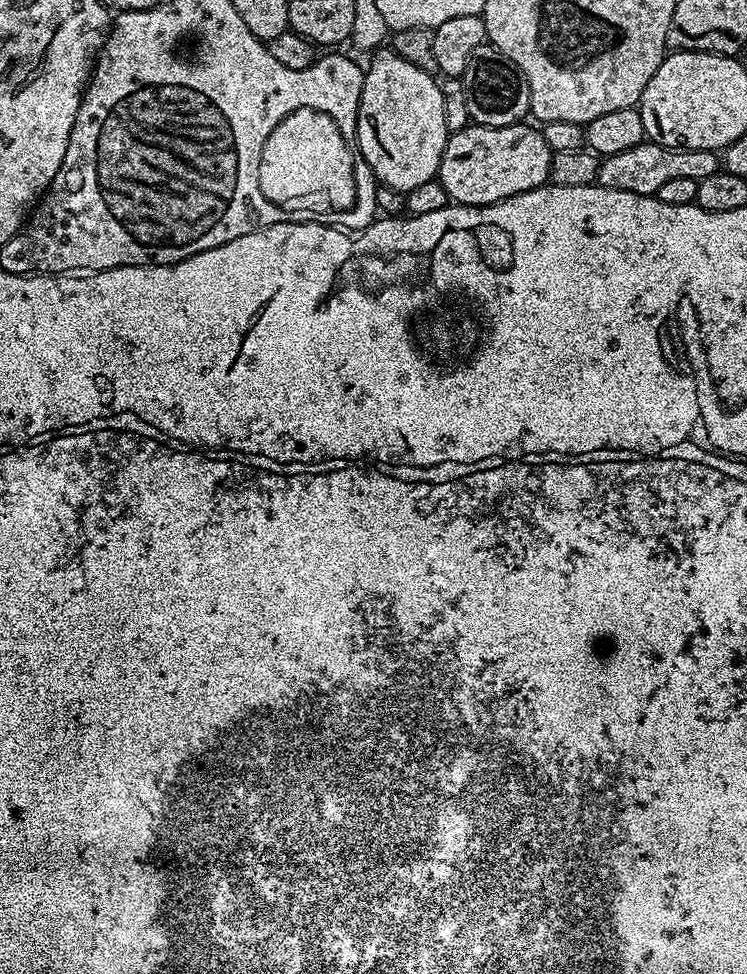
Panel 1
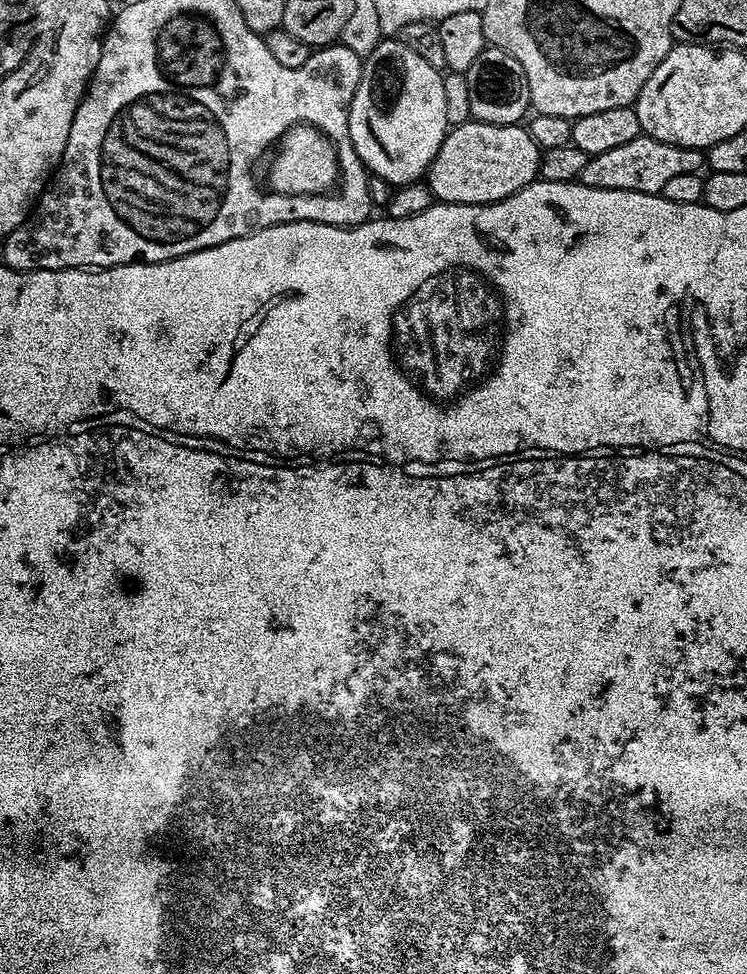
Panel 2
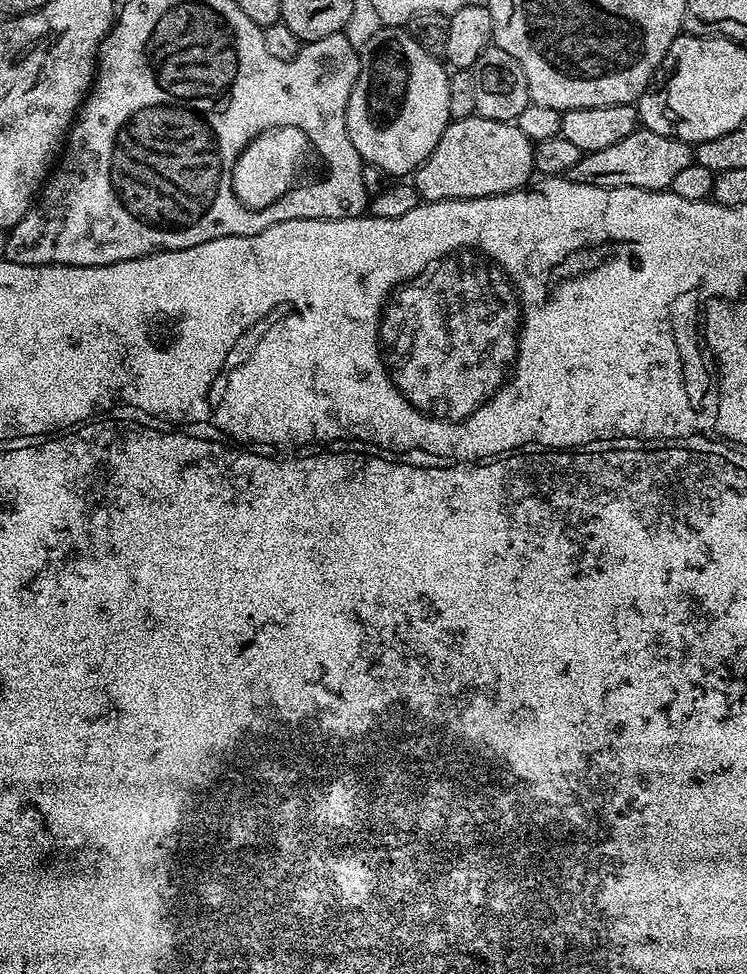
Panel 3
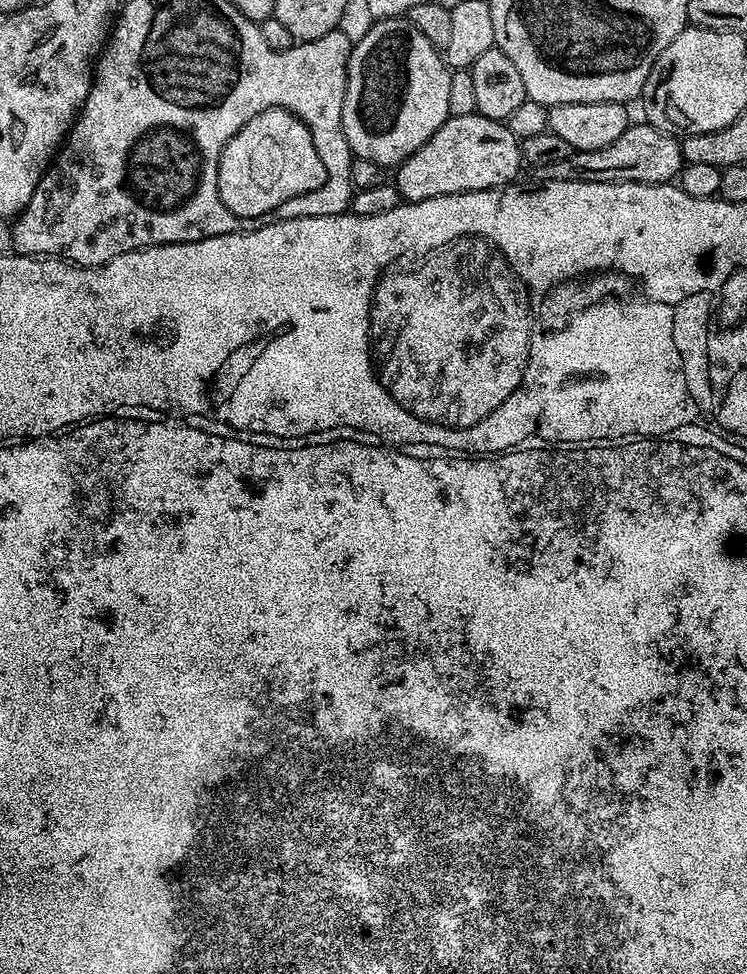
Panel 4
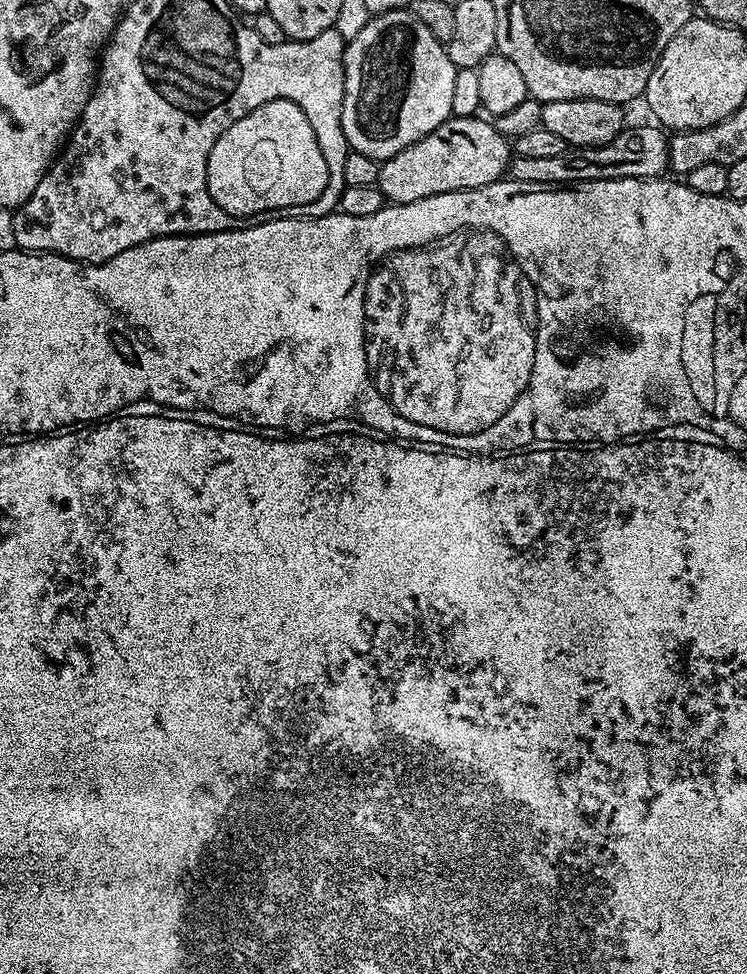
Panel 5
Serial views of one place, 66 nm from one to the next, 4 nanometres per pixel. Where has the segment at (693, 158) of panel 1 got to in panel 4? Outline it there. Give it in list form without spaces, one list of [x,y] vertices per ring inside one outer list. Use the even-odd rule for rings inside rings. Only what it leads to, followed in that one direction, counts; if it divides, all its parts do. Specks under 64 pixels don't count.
[[[651,122],[644,124],[629,123],[621,136],[610,146],[602,150],[572,151],[562,162],[535,169],[537,181],[546,180],[581,180],[582,182],[606,182],[607,184],[666,184],[675,181],[684,167],[684,155],[680,149],[681,141],[671,136],[671,131],[657,128]]]

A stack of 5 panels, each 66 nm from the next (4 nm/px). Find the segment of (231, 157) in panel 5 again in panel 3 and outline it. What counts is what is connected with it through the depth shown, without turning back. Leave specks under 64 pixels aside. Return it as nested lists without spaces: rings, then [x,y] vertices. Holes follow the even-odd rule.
[[[294,126],[267,128],[260,132],[240,151],[232,171],[232,189],[248,208],[269,208],[275,200],[281,200],[292,191],[304,163],[310,156],[310,142],[302,130]]]

